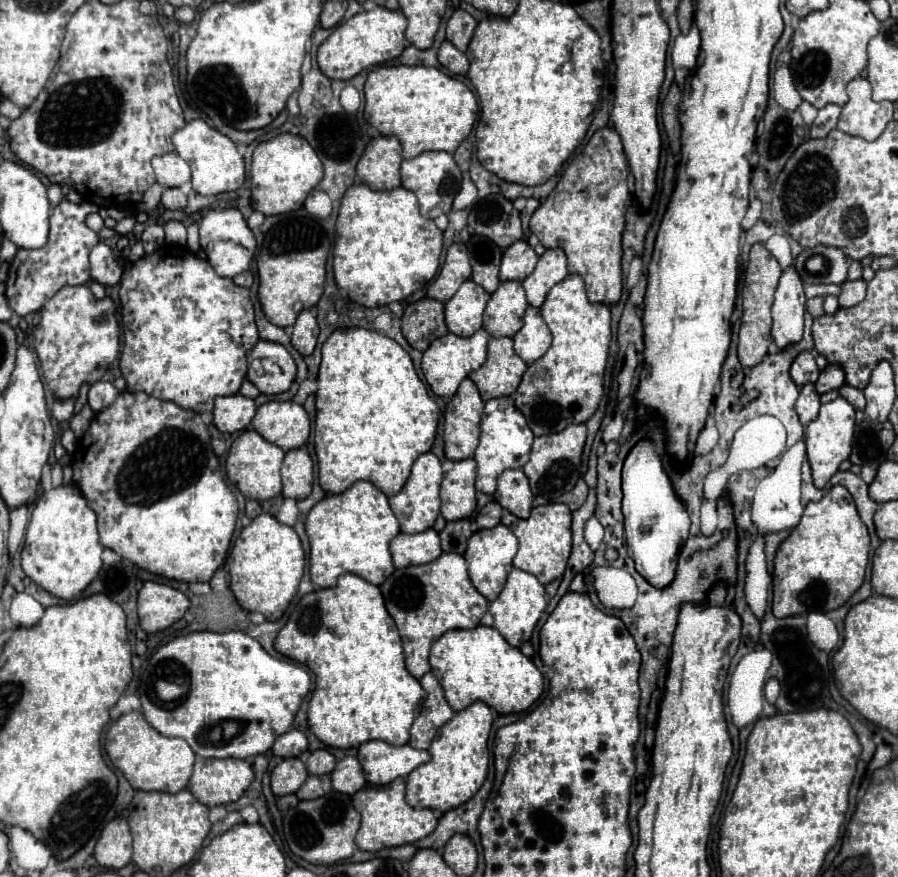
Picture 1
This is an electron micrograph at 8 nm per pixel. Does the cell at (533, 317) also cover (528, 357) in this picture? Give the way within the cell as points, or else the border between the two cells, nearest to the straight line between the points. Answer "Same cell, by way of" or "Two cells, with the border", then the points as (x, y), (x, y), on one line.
Same cell, by way of (532, 337)

